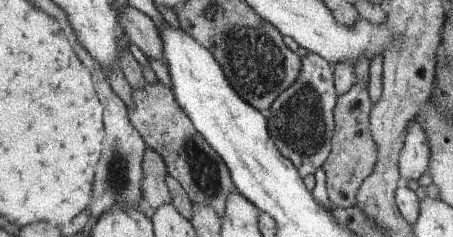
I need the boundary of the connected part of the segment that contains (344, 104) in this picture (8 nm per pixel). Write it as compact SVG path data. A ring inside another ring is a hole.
M356 82L345 94L338 95L334 108L335 130L331 138L331 152L323 163L327 196L333 205L354 207L362 182L373 174L377 162L377 146L370 132L370 110L373 104L367 93L368 82Z

